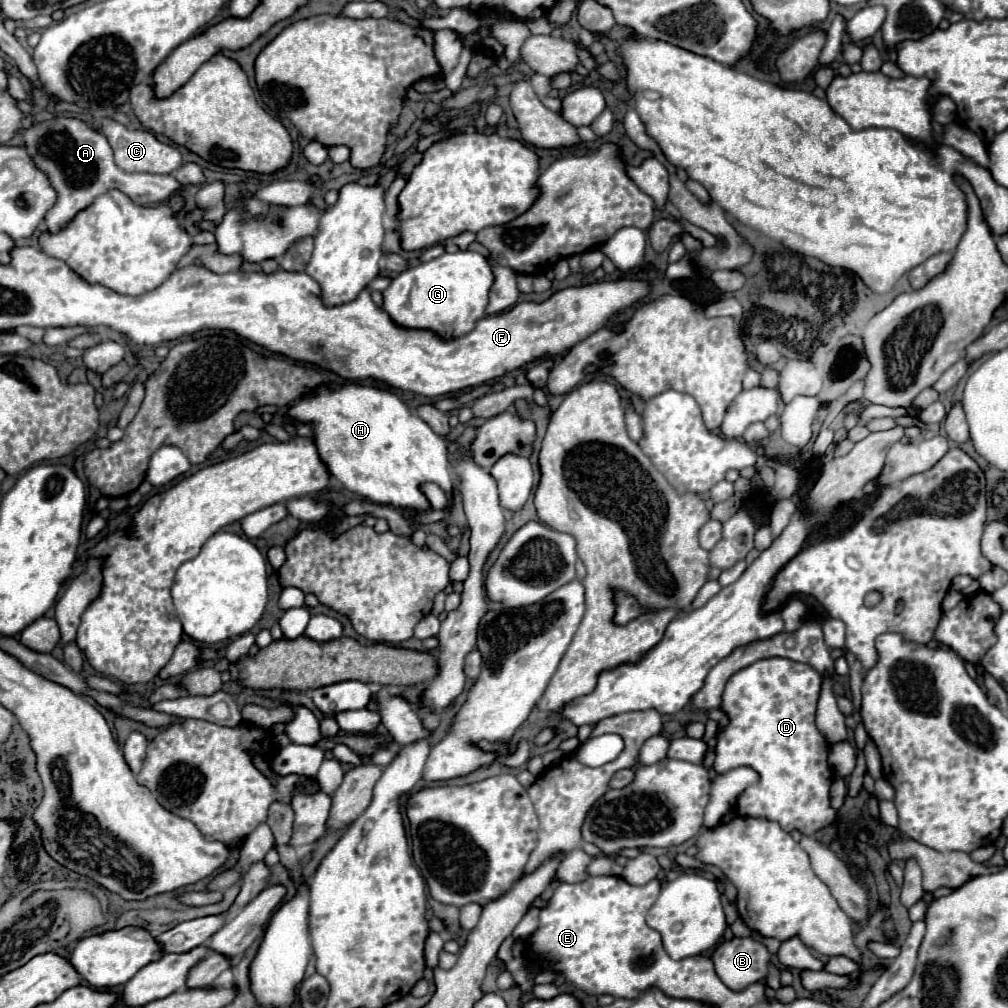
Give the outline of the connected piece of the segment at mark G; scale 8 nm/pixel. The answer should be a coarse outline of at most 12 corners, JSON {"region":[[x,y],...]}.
{"region":[[444,252],[398,274],[382,308],[400,326],[468,334],[492,266]]}

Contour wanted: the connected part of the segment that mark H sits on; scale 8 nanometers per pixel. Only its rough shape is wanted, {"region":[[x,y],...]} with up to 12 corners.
{"region":[[336,386],[294,404],[350,492],[454,502],[448,444],[396,394]]}

